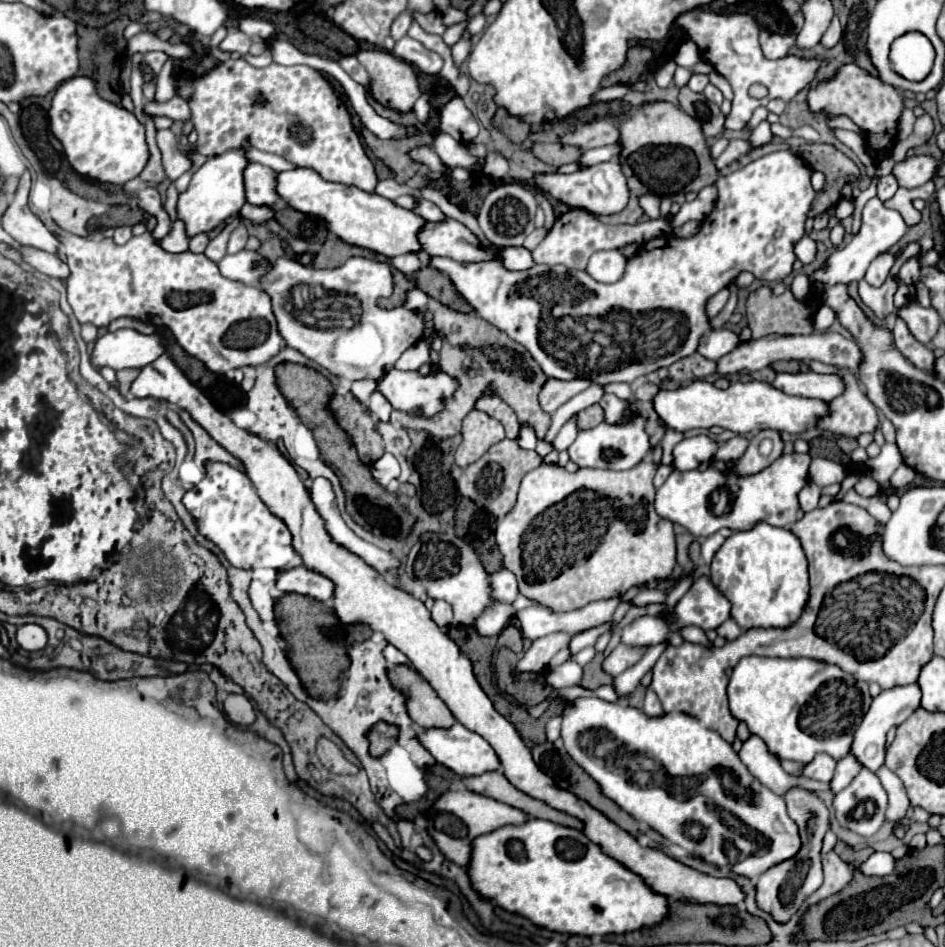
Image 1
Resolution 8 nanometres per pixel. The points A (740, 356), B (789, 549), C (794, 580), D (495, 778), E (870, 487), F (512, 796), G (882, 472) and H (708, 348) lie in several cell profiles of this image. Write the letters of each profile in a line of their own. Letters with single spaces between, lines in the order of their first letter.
A
B C
D F
E
G
H

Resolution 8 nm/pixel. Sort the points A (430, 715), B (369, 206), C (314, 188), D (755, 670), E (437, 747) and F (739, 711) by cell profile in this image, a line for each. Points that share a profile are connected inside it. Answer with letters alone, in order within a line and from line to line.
A
B C
D F
E

